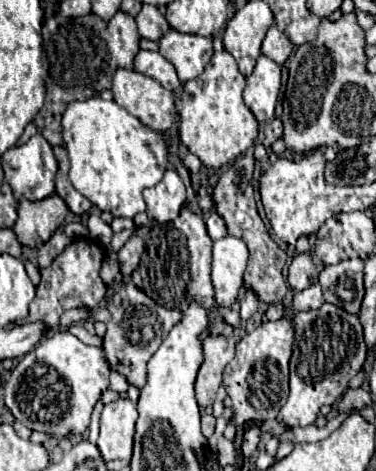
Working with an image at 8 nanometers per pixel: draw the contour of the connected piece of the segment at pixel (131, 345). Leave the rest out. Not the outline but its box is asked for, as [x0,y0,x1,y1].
[103,285,181,389]

